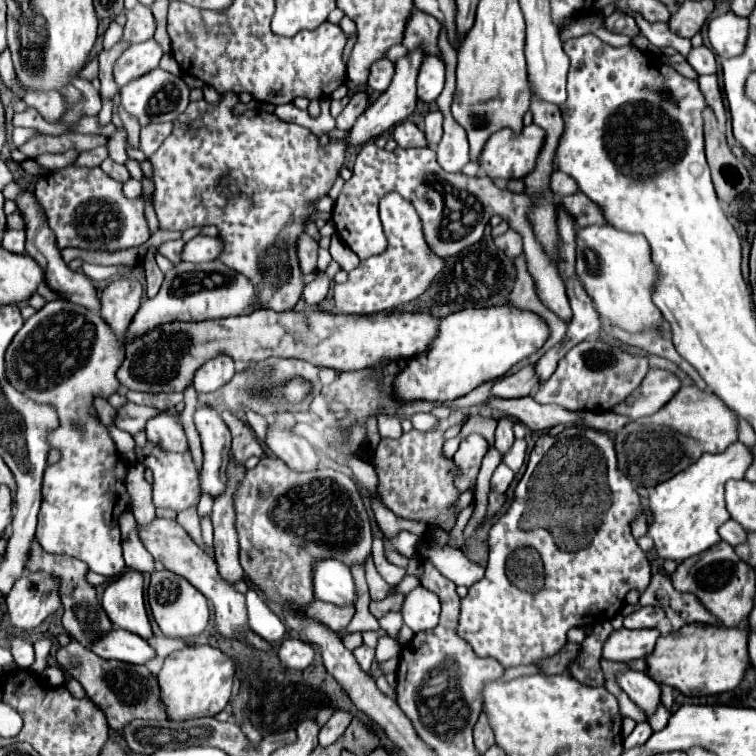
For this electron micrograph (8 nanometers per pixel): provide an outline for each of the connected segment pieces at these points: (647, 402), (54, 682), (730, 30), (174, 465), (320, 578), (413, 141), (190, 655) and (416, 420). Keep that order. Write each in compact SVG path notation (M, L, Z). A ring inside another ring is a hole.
M650 369L648 377L640 383L640 387L622 405L616 405L612 411L626 415L630 419L652 415L660 407L664 407L680 387L682 381L674 373L666 369Z
M48 667L48 669L44 669L42 675L44 675L44 679L48 681L50 687L60 687L60 685L64 685L64 671L62 671L62 669Z
M732 11L722 13L708 23L708 39L720 59L742 53L748 37L748 19L736 17Z
M147 442L143 448L136 447L138 461L153 472L152 496L156 507L168 507L174 511L184 511L196 507L200 501L200 483L198 483L198 469L192 459L192 453L175 453L164 451L160 446ZM152 454L153 457L148 457Z
M322 559L312 569L314 597L334 605L348 605L354 599L354 579L350 569L338 559Z
M410 121L398 123L392 131L392 139L398 143L398 147L408 149L408 147L426 147L426 137L424 133Z
M212 645L186 647L168 655L162 671L156 677L162 689L162 701L166 705L168 719L186 721L198 717L214 717L230 701L234 687L234 661Z
M416 413L416 415L410 417L410 421L416 429L430 429L430 425L434 425L438 419L432 417L430 413Z

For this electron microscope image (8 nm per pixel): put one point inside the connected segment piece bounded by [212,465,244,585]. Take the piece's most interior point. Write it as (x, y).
(225, 541)

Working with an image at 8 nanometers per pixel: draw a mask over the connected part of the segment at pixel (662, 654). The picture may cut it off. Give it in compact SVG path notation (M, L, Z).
M686 625L680 631L674 631L666 637L660 637L656 643L656 649L650 657L646 657L648 663L648 675L664 685L670 685L684 695L720 695L724 691L732 691L740 685L744 679L744 673L750 665L748 659L748 637L750 637L750 627L722 627L722 625Z

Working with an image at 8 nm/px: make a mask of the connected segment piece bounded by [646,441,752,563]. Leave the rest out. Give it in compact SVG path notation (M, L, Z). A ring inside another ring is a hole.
M736 441L722 453L704 453L694 465L654 487L648 497L652 523L648 525L646 535L654 541L654 551L660 559L682 563L684 559L694 557L720 541L718 527L730 519L724 503L724 483L730 479L744 479L750 463L750 449Z

